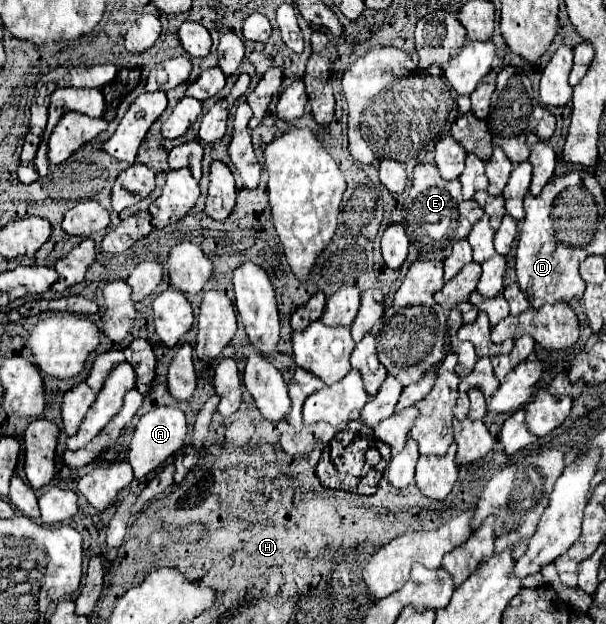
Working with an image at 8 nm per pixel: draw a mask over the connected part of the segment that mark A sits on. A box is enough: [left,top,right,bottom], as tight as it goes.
[127,406,187,478]

